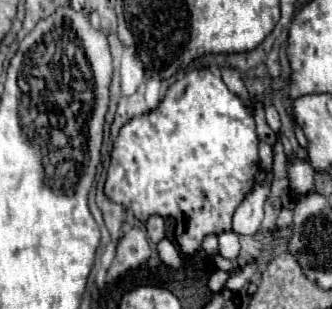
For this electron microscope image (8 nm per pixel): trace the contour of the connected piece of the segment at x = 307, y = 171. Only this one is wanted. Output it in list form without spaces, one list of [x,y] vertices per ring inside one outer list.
[[[290,158],[288,180],[290,180],[290,196],[300,198],[314,188],[314,170],[306,160]]]

